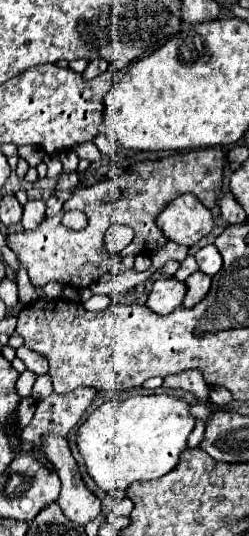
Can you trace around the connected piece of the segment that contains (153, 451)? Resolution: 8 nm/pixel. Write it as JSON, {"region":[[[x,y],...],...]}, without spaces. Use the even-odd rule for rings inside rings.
{"region":[[[136,395],[124,401],[106,401],[78,429],[76,445],[94,483],[110,493],[128,489],[134,481],[152,481],[172,471],[194,429],[188,403],[168,395]]]}

